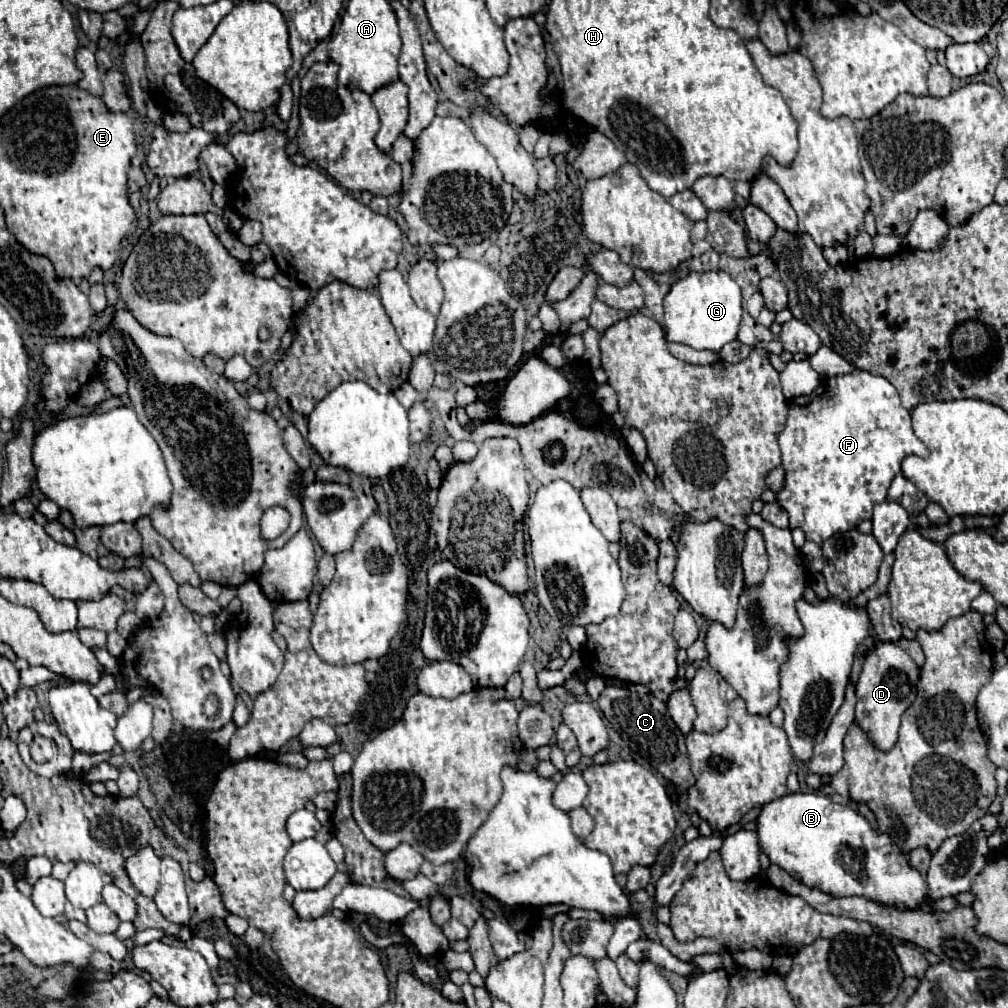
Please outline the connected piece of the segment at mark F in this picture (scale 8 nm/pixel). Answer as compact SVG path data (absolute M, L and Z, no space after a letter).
M855 369L855 371L849 373L849 375L827 377L827 379L823 379L821 387L819 387L817 391L813 391L811 395L791 399L791 401L789 401L787 425L785 425L783 433L779 435L779 447L781 447L781 453L783 453L783 469L785 469L787 477L785 477L785 487L783 487L783 491L777 493L777 503L783 505L783 509L789 513L790 529L797 527L805 529L805 537L807 537L809 541L813 541L813 543L819 543L819 545L821 545L823 541L827 541L833 533L855 529L859 521L871 519L873 505L875 505L875 503L881 503L881 501L887 497L889 485L891 485L893 477L895 477L897 473L901 473L901 461L903 461L907 455L927 457L927 447L915 437L915 433L913 433L913 429L911 429L911 413L901 405L897 389L895 389L885 377L871 375L869 371L863 371L863 369Z

